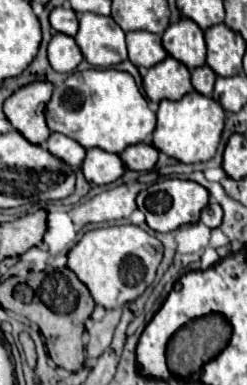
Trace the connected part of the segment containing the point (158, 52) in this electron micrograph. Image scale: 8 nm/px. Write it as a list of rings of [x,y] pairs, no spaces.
[[[129,31],[127,51],[129,51],[129,61],[133,65],[147,67],[147,69],[161,63],[167,57],[167,51],[163,49],[161,43],[161,35],[149,31]]]

